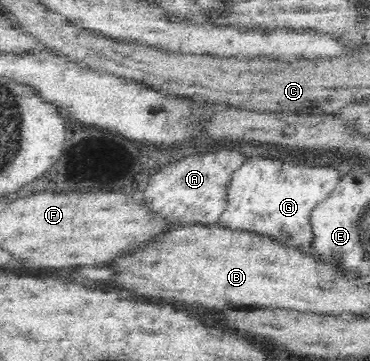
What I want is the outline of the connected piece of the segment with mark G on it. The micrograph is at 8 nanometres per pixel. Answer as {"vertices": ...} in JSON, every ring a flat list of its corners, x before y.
{"vertices":[[249,157,243,167,237,169,231,177,227,193,229,205,217,224,269,235,273,239,279,239,281,243,309,251,315,237,309,221,311,211,313,207,317,207,317,203,331,195,339,179,341,175,335,167,307,167,281,159]]}

